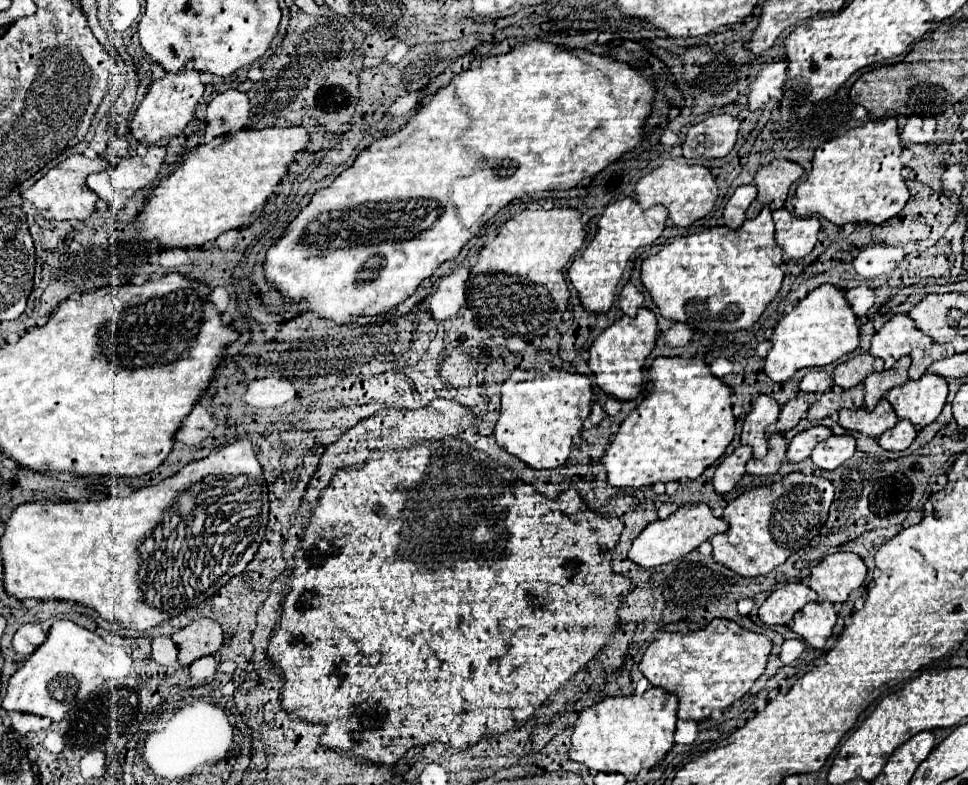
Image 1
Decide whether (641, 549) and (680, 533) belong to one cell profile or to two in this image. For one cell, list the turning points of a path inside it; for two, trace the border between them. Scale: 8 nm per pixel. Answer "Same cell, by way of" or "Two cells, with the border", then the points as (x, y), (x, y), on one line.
Same cell, by way of (676, 533)

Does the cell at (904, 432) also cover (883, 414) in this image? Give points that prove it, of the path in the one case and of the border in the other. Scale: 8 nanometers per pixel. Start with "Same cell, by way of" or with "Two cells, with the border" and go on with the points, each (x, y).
Two cells, with the border (878, 439), (879, 436), (883, 434), (883, 432), (889, 431), (889, 428), (893, 428), (895, 424), (898, 424), (898, 421), (900, 419)

